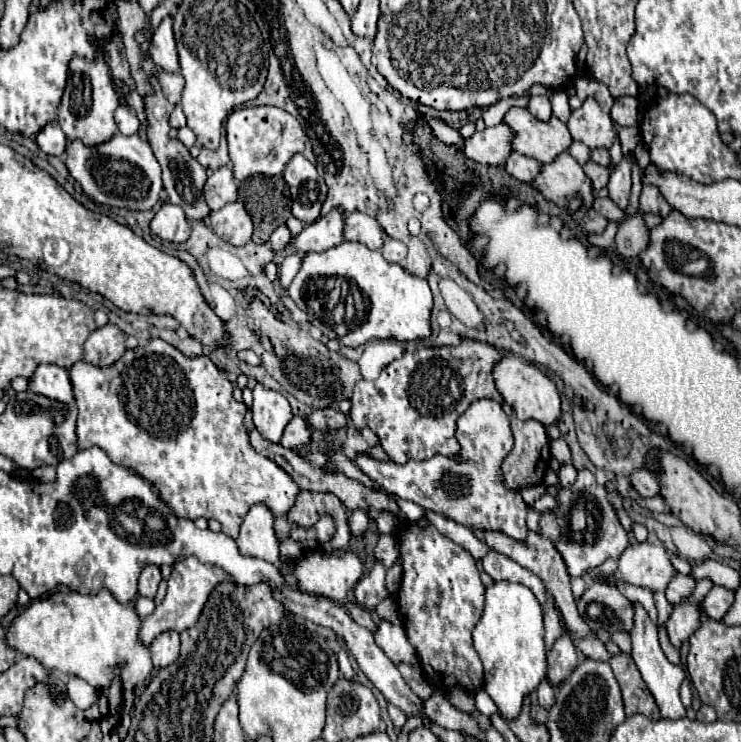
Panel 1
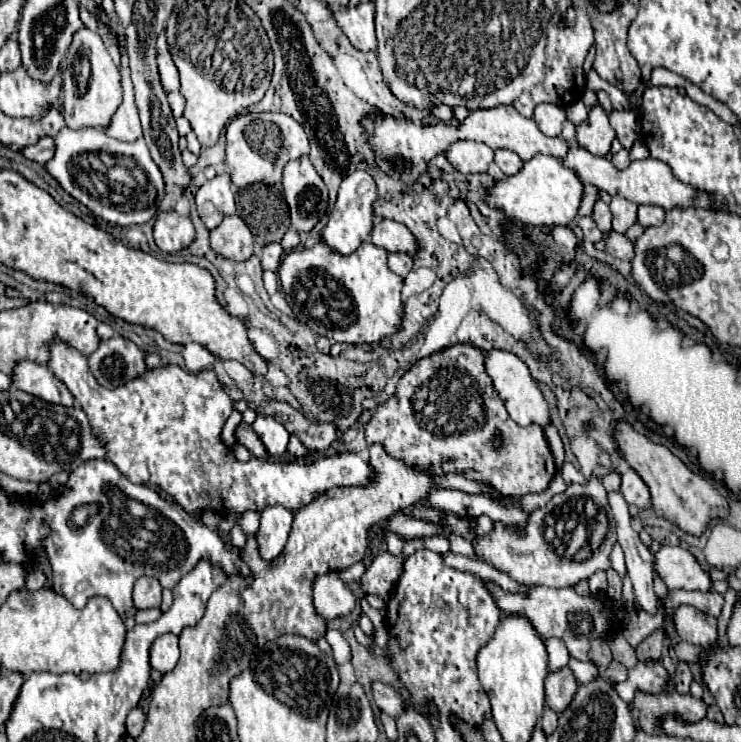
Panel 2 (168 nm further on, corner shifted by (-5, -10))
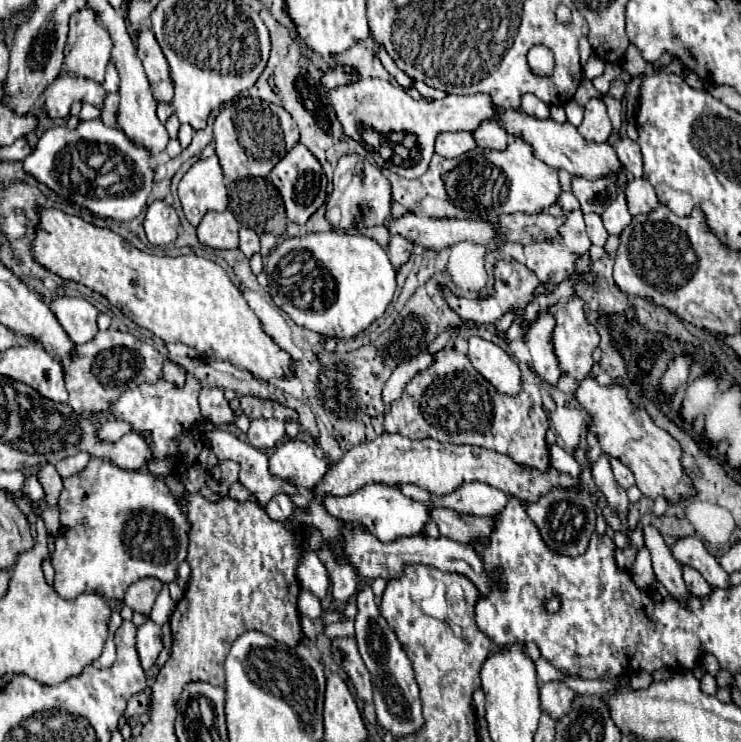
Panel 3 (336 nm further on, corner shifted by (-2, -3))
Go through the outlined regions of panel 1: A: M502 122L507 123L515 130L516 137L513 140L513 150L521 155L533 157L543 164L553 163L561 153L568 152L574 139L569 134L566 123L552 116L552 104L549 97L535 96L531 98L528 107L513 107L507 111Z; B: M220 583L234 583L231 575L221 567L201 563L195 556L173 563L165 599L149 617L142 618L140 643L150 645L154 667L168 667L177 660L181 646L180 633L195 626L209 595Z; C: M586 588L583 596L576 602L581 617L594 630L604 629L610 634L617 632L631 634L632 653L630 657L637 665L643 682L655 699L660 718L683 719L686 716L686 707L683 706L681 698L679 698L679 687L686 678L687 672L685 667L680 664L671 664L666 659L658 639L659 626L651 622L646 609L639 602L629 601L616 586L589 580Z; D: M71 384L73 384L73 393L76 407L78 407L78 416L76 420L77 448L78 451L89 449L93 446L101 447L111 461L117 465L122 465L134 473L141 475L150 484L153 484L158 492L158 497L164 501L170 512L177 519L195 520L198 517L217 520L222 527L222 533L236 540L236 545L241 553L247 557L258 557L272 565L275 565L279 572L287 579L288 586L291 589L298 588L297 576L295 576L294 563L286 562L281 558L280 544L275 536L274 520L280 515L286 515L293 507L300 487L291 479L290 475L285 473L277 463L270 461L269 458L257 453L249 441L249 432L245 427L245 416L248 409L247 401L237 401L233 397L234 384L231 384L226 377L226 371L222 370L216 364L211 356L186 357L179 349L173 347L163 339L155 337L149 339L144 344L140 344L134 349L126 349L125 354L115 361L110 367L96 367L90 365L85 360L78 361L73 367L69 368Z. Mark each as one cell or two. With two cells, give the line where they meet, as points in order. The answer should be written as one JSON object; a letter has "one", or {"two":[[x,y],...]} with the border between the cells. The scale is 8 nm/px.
{"A":{"two":[[526,107],[539,120],[545,121],[552,116]]},"B":{"two":[[179,634],[172,629],[164,630],[150,644]]},"C":{"two":[[635,603],[635,625],[631,634]]},"D":{"two":[[276,517],[262,503],[255,504],[242,518],[236,539]]}}

